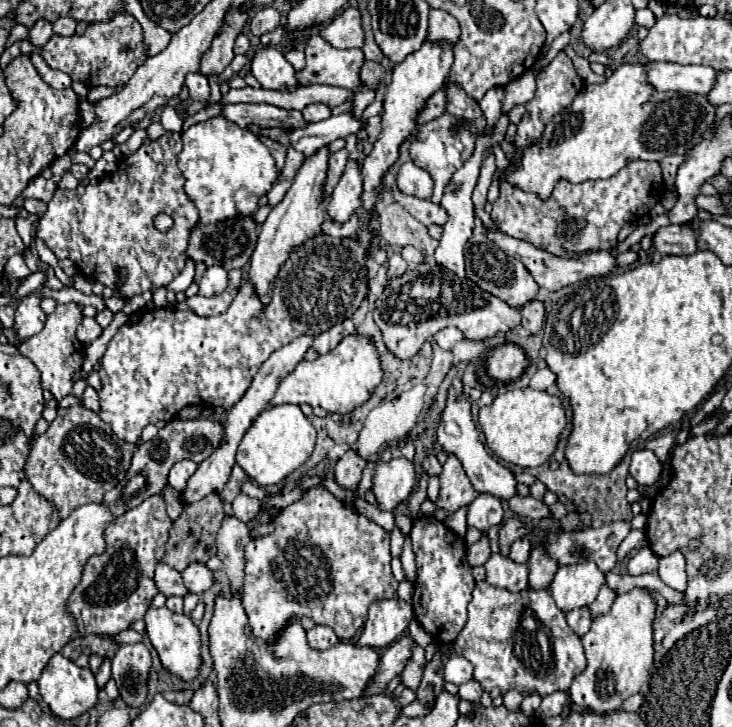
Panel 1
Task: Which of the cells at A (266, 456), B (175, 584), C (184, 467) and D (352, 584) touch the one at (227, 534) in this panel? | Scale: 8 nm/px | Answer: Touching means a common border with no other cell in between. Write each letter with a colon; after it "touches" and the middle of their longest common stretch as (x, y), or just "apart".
A: apart
B: apart
C: apart
D: touches (244, 565)

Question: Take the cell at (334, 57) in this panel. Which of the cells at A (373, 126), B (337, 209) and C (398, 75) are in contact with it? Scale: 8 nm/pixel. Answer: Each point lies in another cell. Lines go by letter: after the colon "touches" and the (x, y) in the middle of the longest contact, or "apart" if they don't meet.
A: apart
B: apart
C: apart

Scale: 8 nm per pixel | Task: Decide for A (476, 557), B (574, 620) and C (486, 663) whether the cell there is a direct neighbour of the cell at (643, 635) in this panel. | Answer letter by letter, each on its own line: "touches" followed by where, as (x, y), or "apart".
A: apart
B: touches (588, 630)
C: touches (585, 665)

